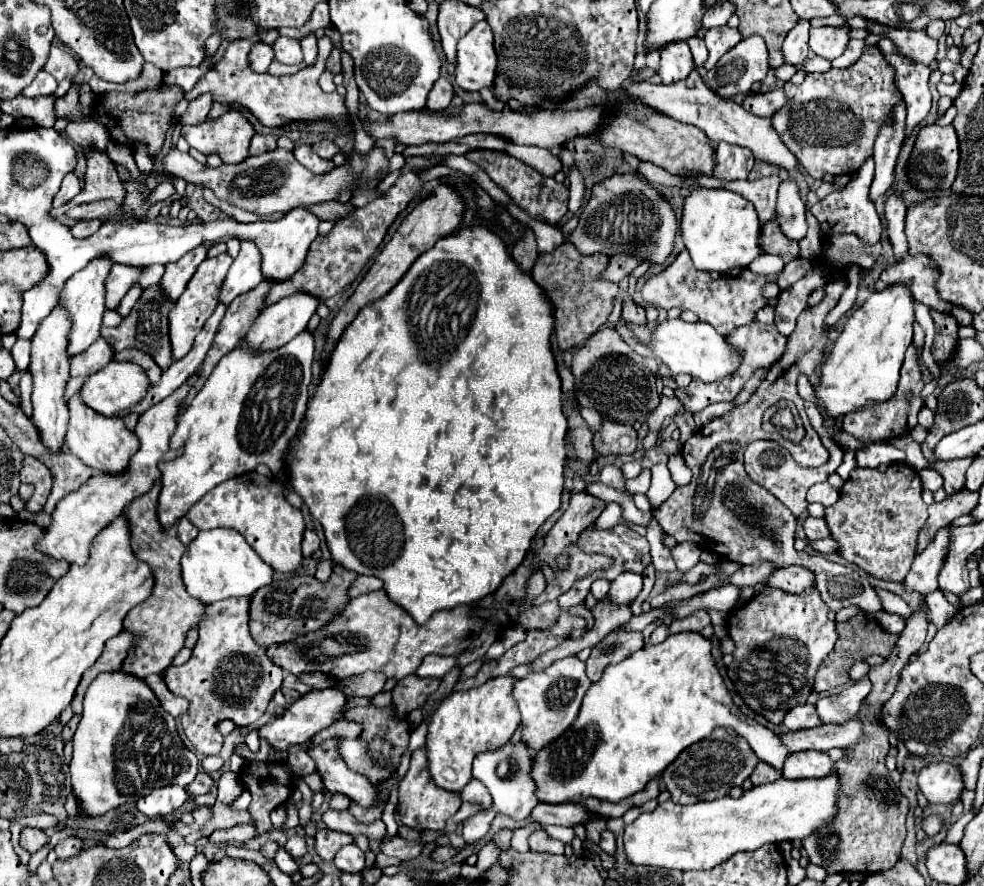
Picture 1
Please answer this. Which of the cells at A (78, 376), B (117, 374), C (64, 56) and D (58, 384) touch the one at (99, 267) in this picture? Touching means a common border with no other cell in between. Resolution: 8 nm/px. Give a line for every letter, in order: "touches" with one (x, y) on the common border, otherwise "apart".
A: touches (87, 348)
B: apart
C: apart
D: touches (69, 329)

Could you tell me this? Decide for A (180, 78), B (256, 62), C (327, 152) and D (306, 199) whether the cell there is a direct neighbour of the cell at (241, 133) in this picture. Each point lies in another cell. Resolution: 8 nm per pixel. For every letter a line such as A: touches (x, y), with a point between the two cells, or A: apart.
A: apart
B: apart
C: apart
D: touches (237, 162)

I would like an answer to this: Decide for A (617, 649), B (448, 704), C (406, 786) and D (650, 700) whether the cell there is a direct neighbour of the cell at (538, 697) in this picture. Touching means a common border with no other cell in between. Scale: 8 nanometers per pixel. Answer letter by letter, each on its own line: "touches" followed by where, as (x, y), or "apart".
A: touches (586, 673)
B: touches (514, 703)
C: apart
D: touches (570, 725)

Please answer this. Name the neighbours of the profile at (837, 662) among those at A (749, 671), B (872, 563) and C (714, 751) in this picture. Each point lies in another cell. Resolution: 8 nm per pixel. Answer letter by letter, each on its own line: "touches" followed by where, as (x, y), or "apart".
A: touches (826, 657)
B: apart
C: apart

